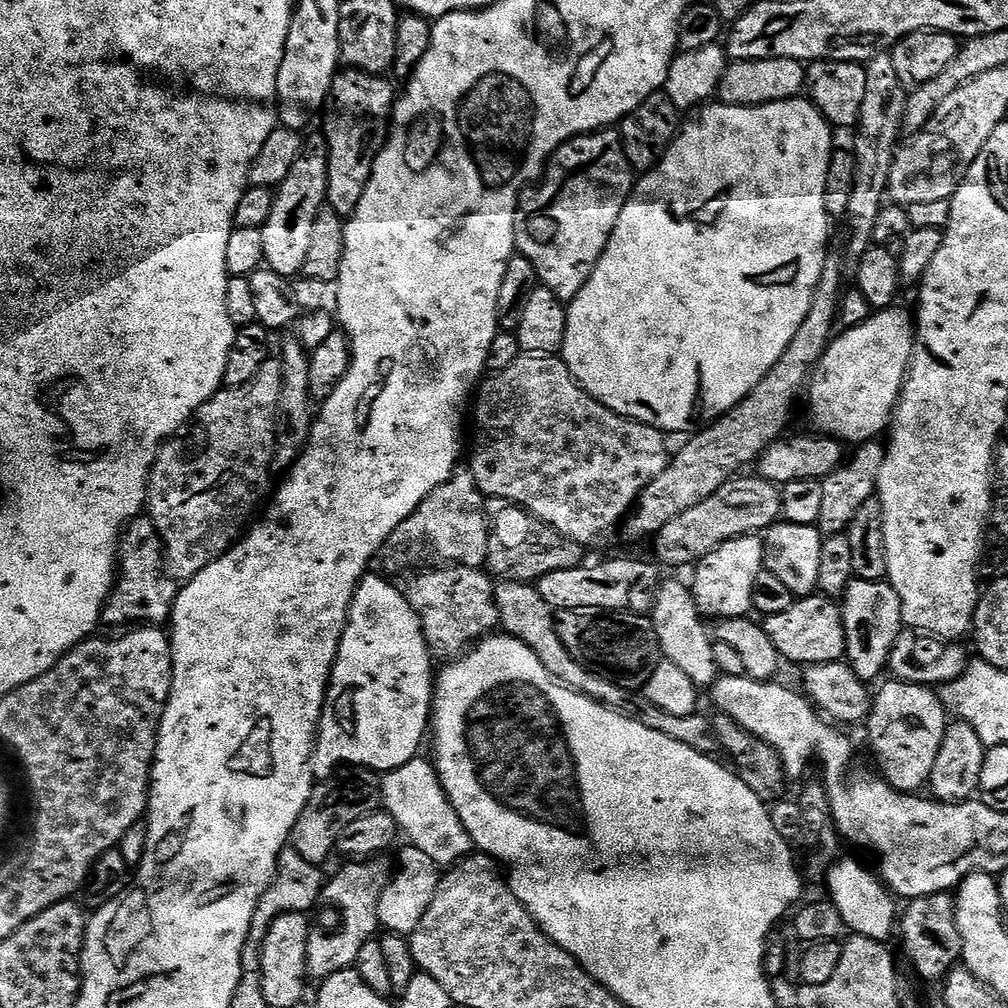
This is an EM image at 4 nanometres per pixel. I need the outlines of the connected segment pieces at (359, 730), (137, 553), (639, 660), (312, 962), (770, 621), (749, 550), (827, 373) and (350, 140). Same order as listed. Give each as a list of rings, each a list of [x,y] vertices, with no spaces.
[[[365,575],[352,599],[348,621],[338,646],[332,678],[320,715],[320,731],[312,754],[315,779],[327,781],[339,764],[357,764],[360,770],[383,774],[417,759],[424,735],[429,735],[433,719],[434,657],[422,630],[422,622],[410,606],[407,595],[380,576]]]
[[[147,514],[135,516],[125,527],[118,545],[118,579],[100,615],[103,627],[128,630],[133,626],[164,626],[172,619],[172,607],[181,585],[168,570],[164,543]]]
[[[561,608],[556,612],[556,633],[566,650],[570,650],[570,654],[574,654],[574,658],[582,662],[582,666],[586,666],[591,672],[602,674],[602,678],[623,688],[642,690],[646,682],[650,682],[650,674],[658,670],[662,659],[658,634],[651,619],[638,612],[607,612],[601,608]]]
[[[364,858],[359,862],[348,862],[345,868],[327,877],[322,900],[325,905],[333,904],[340,911],[340,921],[336,928],[316,926],[312,929],[306,946],[306,962],[308,975],[313,981],[322,982],[342,970],[352,968],[362,946],[366,946],[366,942],[377,935],[376,928],[381,927],[378,914],[380,899],[393,871],[393,865],[387,864],[384,858]]]
[[[813,594],[796,599],[790,610],[782,610],[782,614],[770,614],[762,620],[766,634],[770,634],[770,642],[778,646],[781,657],[792,664],[811,666],[813,664],[835,664],[845,659],[846,630],[844,629],[844,613],[841,605],[831,596]]]
[[[756,534],[734,538],[718,546],[718,550],[706,554],[706,558],[695,565],[694,571],[690,587],[701,616],[713,616],[716,622],[748,616],[753,611],[754,581],[760,572],[765,571],[764,541]]]
[[[893,306],[873,311],[866,322],[841,333],[828,345],[806,385],[808,416],[817,433],[859,446],[889,431],[918,347],[914,316]]]
[[[348,68],[347,70],[337,71],[336,80],[332,84],[332,94],[330,97],[331,107],[336,107],[336,112],[332,112],[328,117],[325,115],[324,129],[322,129],[322,135],[325,140],[328,141],[328,198],[326,203],[334,209],[341,218],[351,217],[352,212],[358,206],[358,202],[362,202],[362,194],[366,190],[368,185],[368,180],[372,177],[372,167],[374,162],[378,158],[381,148],[384,146],[385,140],[388,138],[388,133],[390,131],[390,117],[392,115],[392,109],[398,99],[397,89],[392,89],[392,84],[383,75],[377,74],[375,72],[359,72],[357,68]]]

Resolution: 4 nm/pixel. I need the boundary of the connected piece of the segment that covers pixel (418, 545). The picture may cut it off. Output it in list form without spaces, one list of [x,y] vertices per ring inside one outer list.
[[[457,470],[444,484],[440,484],[420,503],[418,510],[390,534],[382,549],[382,561],[392,572],[404,572],[407,568],[420,570],[425,566],[451,566],[465,564],[468,568],[480,568],[488,558],[488,521],[486,497],[478,490],[474,474],[470,470]]]

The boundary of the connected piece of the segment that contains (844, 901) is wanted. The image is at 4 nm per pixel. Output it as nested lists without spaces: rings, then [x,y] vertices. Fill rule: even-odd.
[[[837,859],[828,870],[827,895],[842,914],[845,925],[853,933],[863,934],[866,938],[874,938],[881,942],[887,941],[889,939],[887,936],[892,931],[895,933],[898,928],[898,908],[896,910],[897,901],[893,893],[889,892],[887,884],[871,867],[868,869],[866,865],[859,864],[856,860],[844,859]]]

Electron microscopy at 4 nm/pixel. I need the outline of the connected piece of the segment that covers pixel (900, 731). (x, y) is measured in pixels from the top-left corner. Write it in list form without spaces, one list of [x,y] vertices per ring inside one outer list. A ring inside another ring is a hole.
[[[895,678],[889,681],[889,684],[881,683],[881,688],[877,692],[875,689],[871,697],[866,717],[868,740],[884,779],[899,792],[916,794],[932,779],[934,758],[938,758],[938,746],[942,746],[950,716],[944,711],[939,695],[929,685],[911,684]]]

